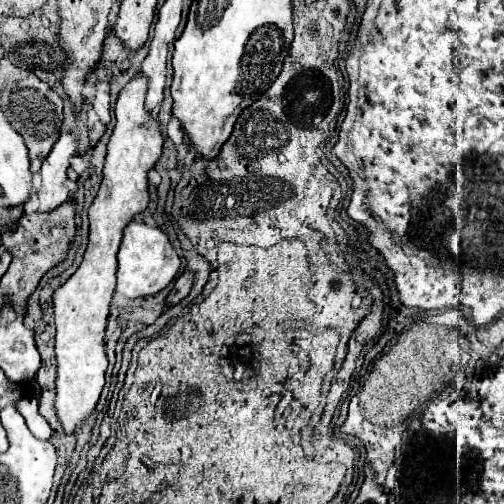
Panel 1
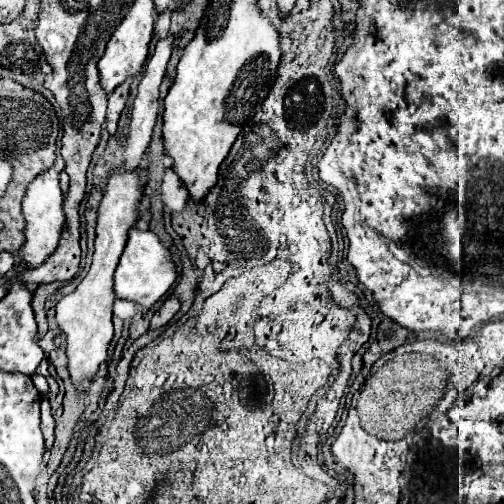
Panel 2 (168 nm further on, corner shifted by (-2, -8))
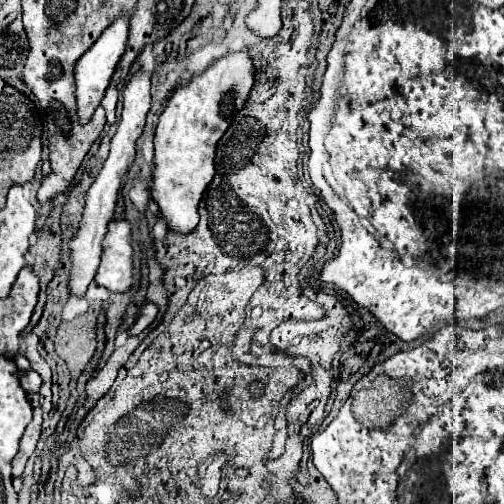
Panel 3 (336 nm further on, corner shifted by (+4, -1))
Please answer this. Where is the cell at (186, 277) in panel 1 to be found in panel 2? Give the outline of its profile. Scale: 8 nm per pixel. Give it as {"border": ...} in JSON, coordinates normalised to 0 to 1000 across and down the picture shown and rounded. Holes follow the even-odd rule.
{"border":[[[345,587],[329,591],[329,595],[325,595],[325,603],[321,603],[321,607],[310,615],[310,623],[302,627],[298,655],[313,655],[313,651],[321,651],[325,643],[333,643],[333,639],[341,635],[341,627],[353,619],[353,611],[357,611],[353,591],[345,591]]]}

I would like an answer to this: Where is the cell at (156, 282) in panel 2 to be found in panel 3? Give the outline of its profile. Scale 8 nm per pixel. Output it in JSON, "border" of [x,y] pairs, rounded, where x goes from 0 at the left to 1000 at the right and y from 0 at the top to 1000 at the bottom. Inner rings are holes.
{"border":[[[222,438],[206,474],[202,522],[190,542],[190,562],[226,577],[250,581],[262,573],[266,550],[266,490],[262,490],[262,446],[258,438]]]}

